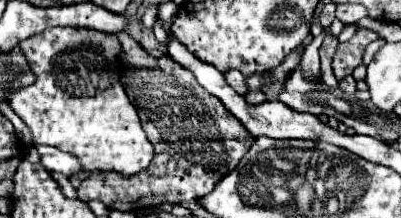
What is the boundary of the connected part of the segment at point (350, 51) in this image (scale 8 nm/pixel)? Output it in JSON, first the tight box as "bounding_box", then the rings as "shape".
{"bounding_box":[332,28,378,80],"shape":[[[362,28],[362,30],[356,30],[356,34],[348,42],[338,44],[338,50],[336,50],[336,56],[334,56],[334,62],[332,62],[334,76],[338,80],[342,80],[344,76],[352,74],[352,70],[362,62],[364,48],[376,38],[378,36],[372,30]]]}

